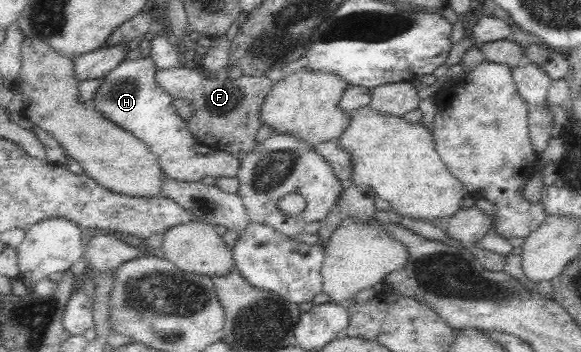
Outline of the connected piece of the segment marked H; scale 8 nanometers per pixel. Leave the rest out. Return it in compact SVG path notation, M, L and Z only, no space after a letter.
M138 57L136 60L124 59L119 62L106 76L103 76L90 103L93 109L102 118L111 120L116 127L132 134L138 140L148 145L150 152L158 157L158 163L162 165L167 178L178 181L199 181L203 176L212 177L234 177L239 169L240 158L232 156L223 149L214 149L209 154L201 155L192 151L196 143L195 137L188 131L187 123L182 120L172 108L171 95L163 88L160 88L154 80L157 68L154 62L146 58Z

